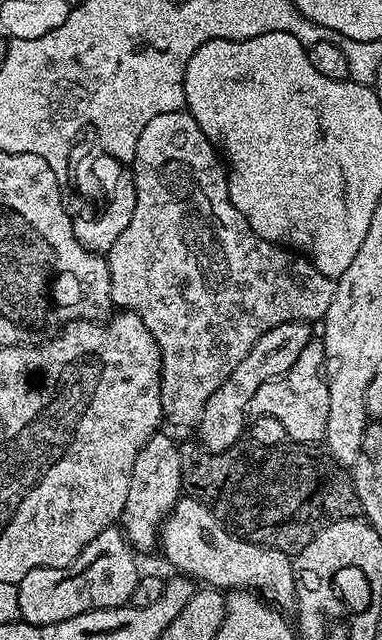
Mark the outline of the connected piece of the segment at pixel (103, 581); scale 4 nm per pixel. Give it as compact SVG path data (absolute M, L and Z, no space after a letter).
M120 527L103 530L66 568L31 570L16 585L17 610L27 624L58 624L96 608L128 605L139 579L138 553Z

